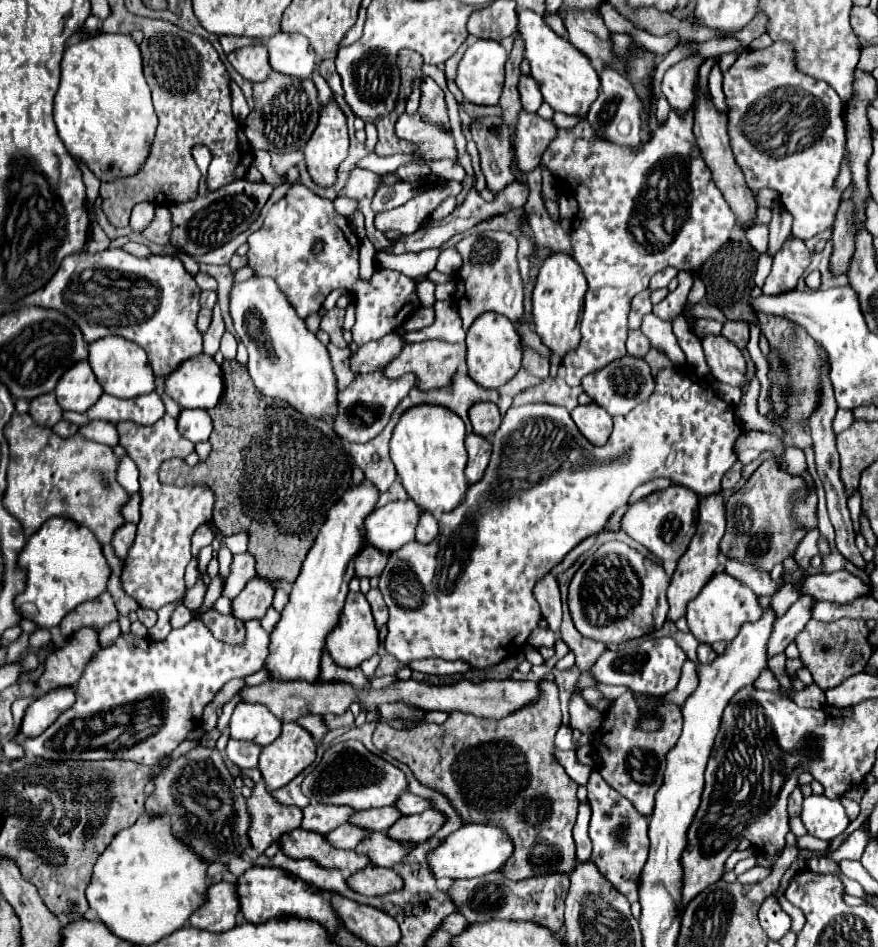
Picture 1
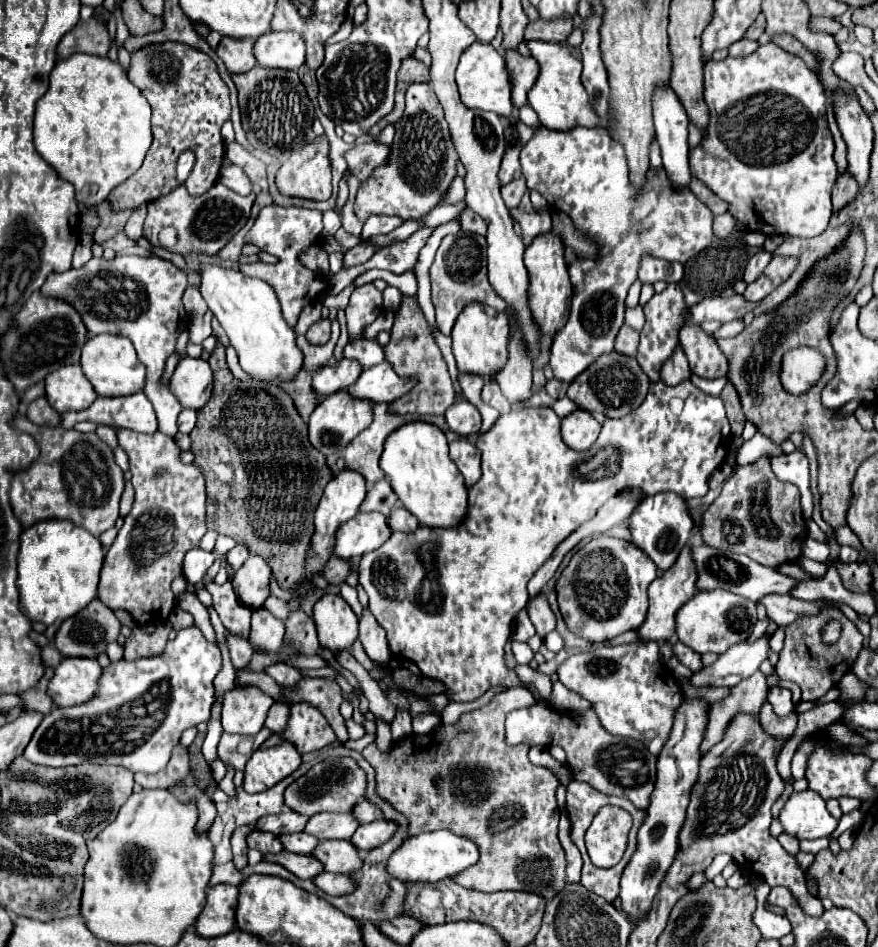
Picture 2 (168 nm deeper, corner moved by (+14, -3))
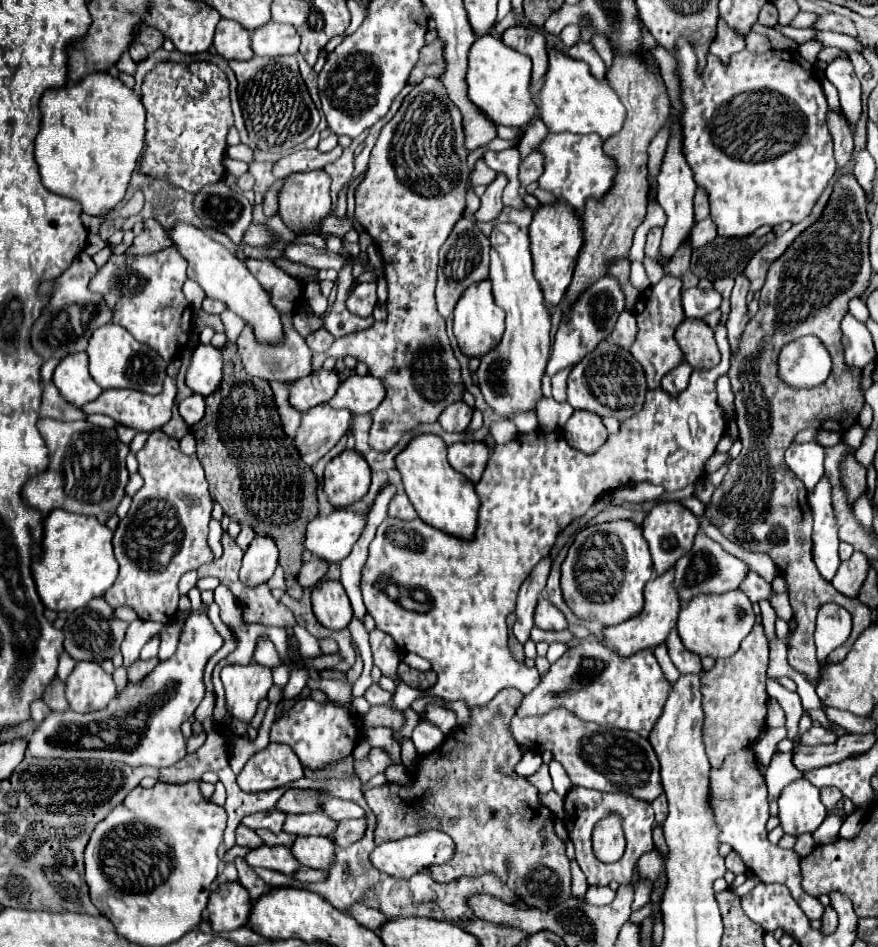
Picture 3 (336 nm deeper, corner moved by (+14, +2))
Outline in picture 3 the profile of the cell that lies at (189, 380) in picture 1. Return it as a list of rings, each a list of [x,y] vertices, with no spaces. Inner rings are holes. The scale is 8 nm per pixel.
[[[199,344],[193,350],[185,374],[185,384],[191,388],[191,392],[197,392],[199,396],[209,396],[221,384],[221,366],[221,352],[211,344]]]

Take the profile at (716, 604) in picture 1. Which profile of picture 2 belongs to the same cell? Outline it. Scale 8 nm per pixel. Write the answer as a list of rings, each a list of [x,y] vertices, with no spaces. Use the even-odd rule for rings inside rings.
[[[699,591],[677,611],[677,635],[679,641],[697,653],[725,653],[731,645],[737,645],[749,637],[757,623],[757,605],[745,597],[729,591]]]

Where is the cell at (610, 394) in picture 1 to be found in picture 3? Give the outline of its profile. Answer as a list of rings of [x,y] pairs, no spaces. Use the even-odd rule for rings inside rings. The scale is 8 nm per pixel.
[[[603,340],[581,364],[573,366],[567,380],[567,402],[575,410],[589,410],[599,416],[613,416],[619,422],[637,414],[647,394],[645,372],[629,350],[617,348],[611,340]]]

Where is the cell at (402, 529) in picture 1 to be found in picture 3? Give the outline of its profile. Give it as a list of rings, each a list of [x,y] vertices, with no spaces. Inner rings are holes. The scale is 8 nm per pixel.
[[[333,510],[329,516],[317,516],[307,526],[305,548],[327,562],[341,562],[351,554],[353,544],[361,538],[367,516],[351,510]]]

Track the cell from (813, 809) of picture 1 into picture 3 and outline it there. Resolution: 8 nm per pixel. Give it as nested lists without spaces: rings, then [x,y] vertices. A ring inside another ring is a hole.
[[[805,778],[785,786],[779,796],[779,820],[785,834],[801,836],[815,832],[827,818],[819,790]]]

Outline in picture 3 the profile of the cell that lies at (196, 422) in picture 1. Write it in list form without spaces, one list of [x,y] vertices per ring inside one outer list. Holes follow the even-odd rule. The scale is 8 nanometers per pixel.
[[[197,394],[185,398],[179,404],[179,414],[181,414],[181,418],[185,420],[187,426],[197,424],[203,418],[203,414],[205,414],[205,398],[203,396],[197,396]]]

